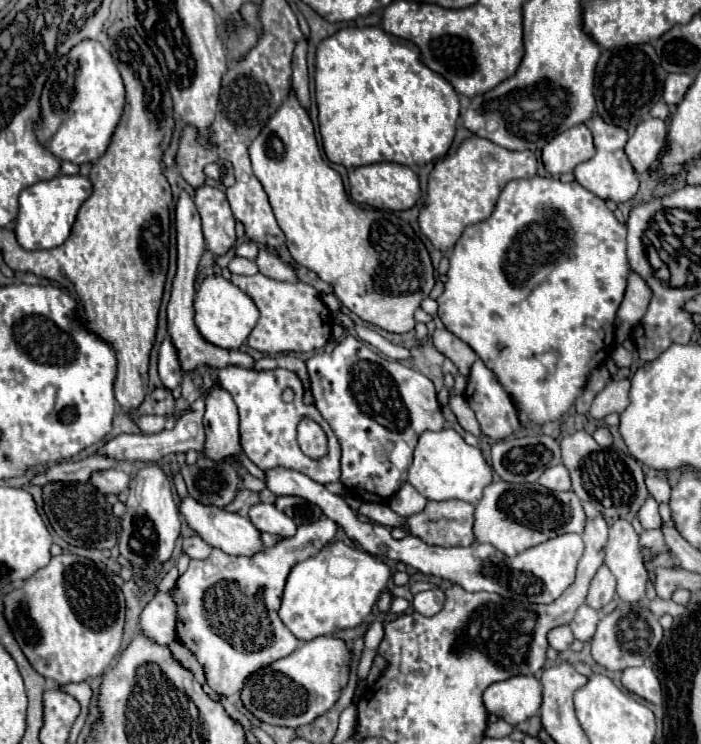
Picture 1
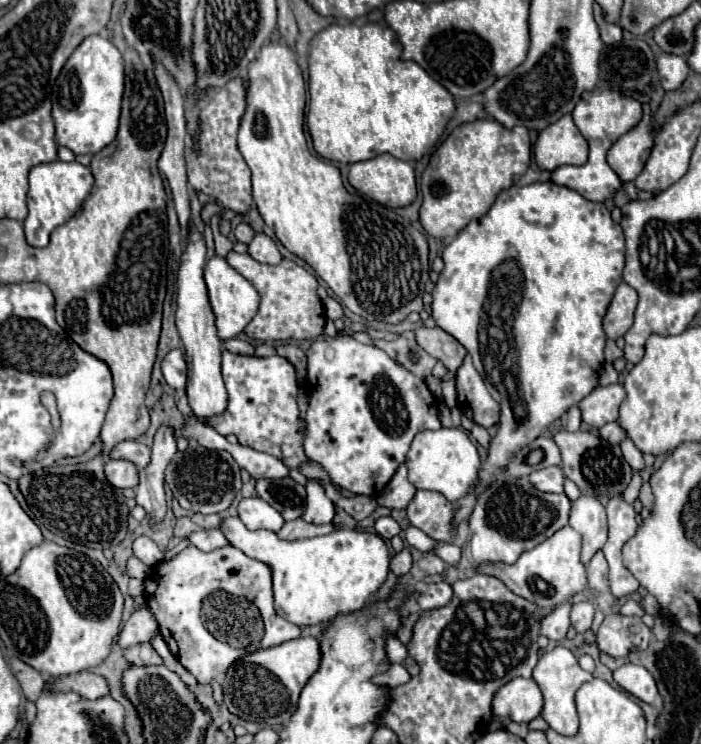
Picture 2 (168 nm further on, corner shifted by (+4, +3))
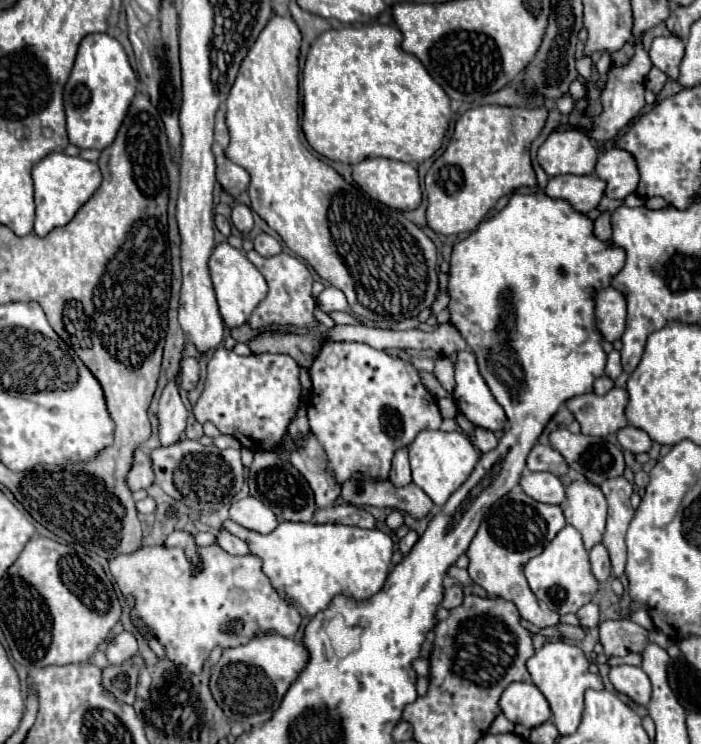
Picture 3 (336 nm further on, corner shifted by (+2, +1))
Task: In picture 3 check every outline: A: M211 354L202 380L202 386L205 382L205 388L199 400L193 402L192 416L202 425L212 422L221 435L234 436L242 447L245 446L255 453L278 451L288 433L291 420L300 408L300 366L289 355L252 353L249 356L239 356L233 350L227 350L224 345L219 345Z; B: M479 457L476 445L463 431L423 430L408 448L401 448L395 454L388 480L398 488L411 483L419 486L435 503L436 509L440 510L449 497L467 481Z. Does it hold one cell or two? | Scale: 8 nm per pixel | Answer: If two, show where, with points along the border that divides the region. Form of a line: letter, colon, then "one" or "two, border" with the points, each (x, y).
A: one
B: two, border (408, 448), (407, 456), (412, 482)

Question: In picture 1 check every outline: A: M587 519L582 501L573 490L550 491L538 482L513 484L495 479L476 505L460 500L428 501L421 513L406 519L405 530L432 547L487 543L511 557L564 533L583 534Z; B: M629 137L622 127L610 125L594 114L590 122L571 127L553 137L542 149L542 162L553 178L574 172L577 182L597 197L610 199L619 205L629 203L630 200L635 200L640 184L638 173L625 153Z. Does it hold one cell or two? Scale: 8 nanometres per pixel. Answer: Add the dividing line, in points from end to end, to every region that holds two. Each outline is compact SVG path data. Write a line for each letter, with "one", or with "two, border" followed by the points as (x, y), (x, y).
A: two, border (475, 505), (473, 532), (476, 541)
B: two, border (587, 123), (592, 135), (595, 151), (590, 158), (581, 162), (574, 171)

